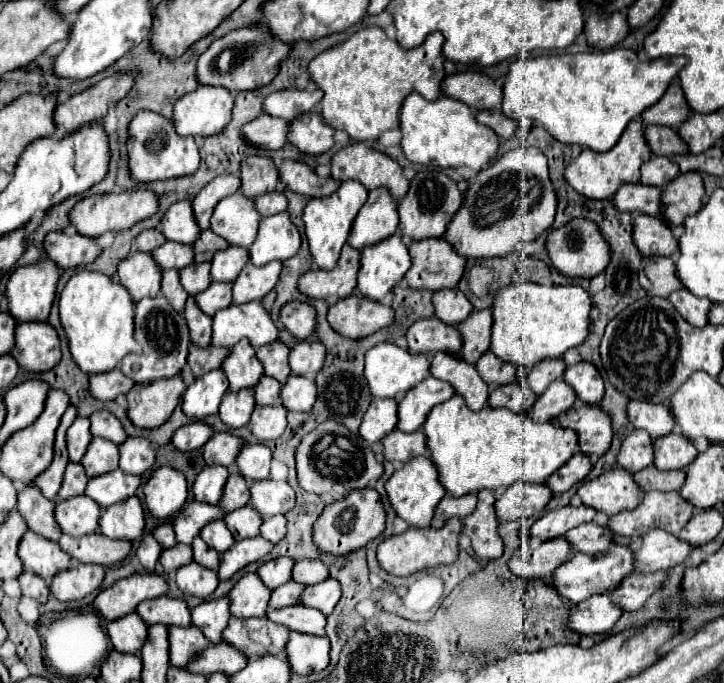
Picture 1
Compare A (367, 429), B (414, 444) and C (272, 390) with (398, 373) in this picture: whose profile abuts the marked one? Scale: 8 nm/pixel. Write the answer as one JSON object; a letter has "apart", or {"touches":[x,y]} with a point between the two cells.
{"A":{"touches":[388,397]},"B":"apart","C":"apart"}

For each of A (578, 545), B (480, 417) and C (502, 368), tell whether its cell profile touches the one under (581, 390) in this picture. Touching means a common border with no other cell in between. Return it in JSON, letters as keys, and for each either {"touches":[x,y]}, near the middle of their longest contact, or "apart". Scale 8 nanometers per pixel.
{"A":"apart","B":"apart","C":"apart"}

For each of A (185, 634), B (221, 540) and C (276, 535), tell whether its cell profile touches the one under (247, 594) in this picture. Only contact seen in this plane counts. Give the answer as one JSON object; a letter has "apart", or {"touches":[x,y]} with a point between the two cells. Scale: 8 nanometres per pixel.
{"A":"apart","B":"apart","C":"apart"}

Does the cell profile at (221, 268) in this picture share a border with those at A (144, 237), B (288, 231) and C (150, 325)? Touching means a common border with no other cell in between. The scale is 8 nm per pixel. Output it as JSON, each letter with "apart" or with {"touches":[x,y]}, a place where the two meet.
{"A":"apart","B":{"touches":[248,255]},"C":"apart"}

